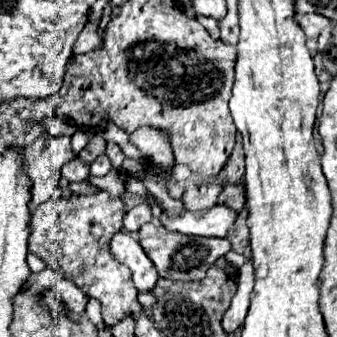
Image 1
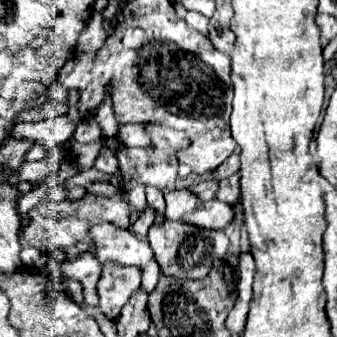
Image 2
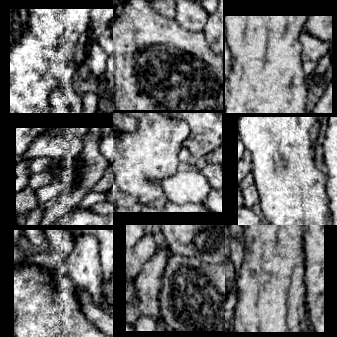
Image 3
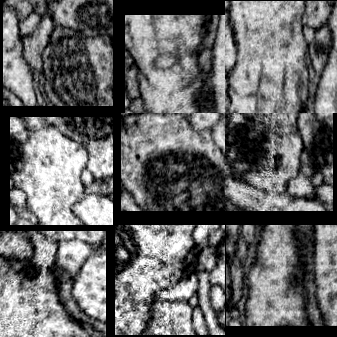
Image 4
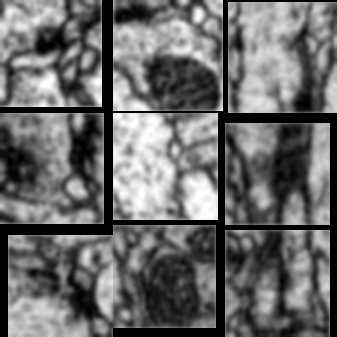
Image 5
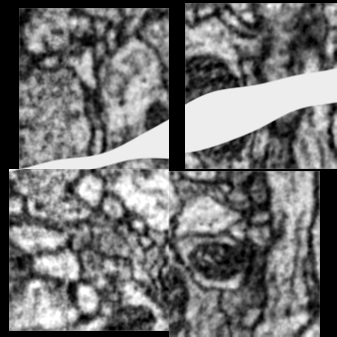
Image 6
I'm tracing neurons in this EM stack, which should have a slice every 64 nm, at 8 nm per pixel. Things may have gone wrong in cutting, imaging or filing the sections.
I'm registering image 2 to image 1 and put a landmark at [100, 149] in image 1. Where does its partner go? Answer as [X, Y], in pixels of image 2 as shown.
[102, 143]

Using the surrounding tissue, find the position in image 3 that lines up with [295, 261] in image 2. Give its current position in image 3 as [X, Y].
[278, 256]

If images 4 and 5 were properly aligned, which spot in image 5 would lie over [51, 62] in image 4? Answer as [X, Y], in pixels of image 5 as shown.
[150, 285]

